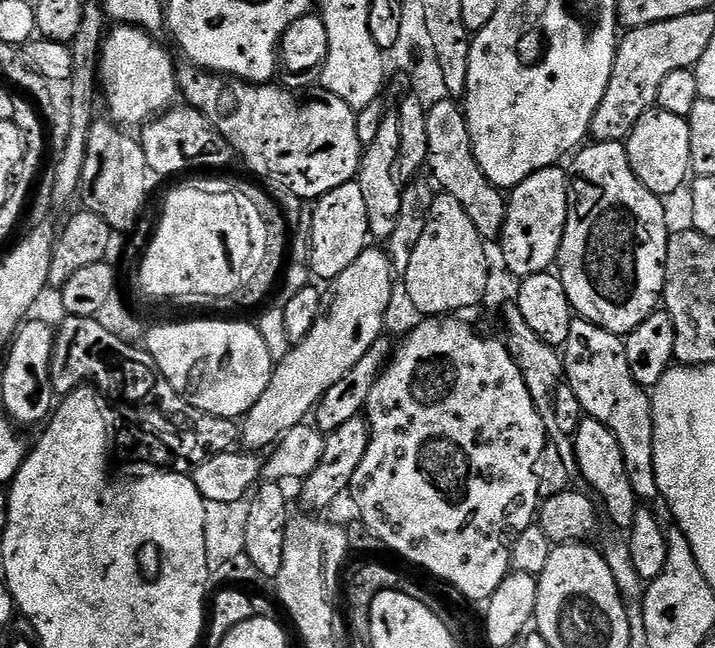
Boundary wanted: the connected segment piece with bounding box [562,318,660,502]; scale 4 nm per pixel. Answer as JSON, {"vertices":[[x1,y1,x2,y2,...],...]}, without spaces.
{"vertices":[[573,319,570,326,570,338,562,349,564,357,564,372,568,375,568,385,574,390,581,409,591,419,602,422,610,434,622,446,622,458,626,466,626,478,630,486,634,486,637,501,654,502,660,500,658,478,654,474,654,422,652,421,652,402,649,393,641,388,640,383,630,374,630,362,626,358,626,346,621,337,599,328,588,320]]}

